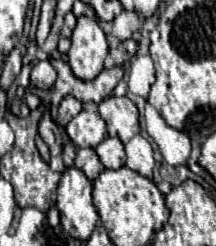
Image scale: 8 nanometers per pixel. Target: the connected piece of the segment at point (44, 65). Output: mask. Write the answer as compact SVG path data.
M41 59L33 67L33 71L31 71L31 83L35 87L39 87L39 89L45 89L45 91L51 89L53 83L55 83L55 79L57 79L57 71L53 69L53 65L51 65L49 59Z

